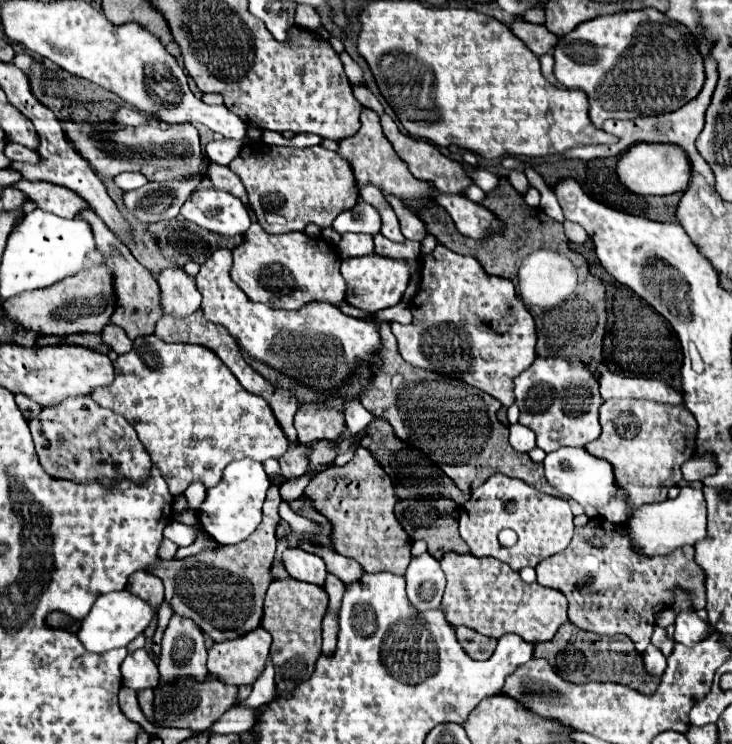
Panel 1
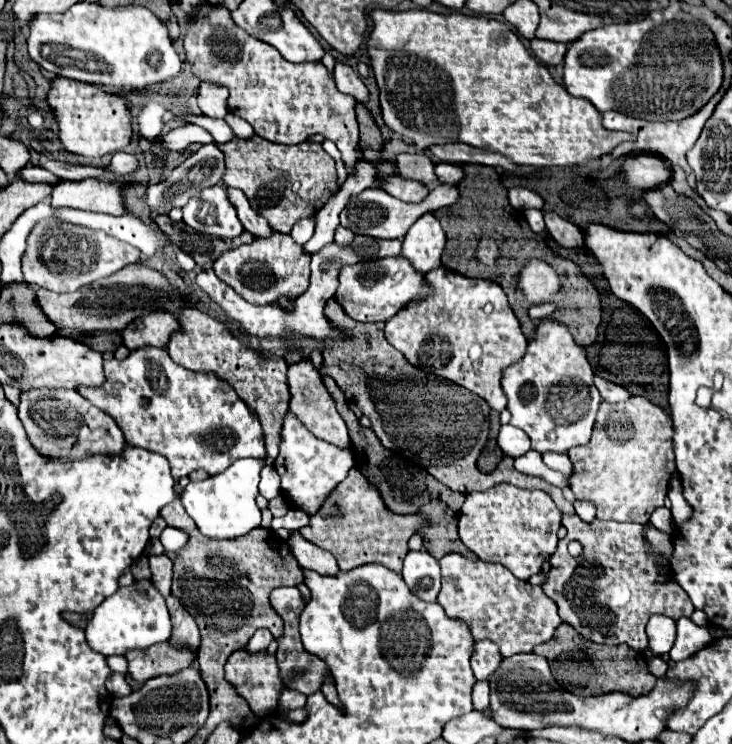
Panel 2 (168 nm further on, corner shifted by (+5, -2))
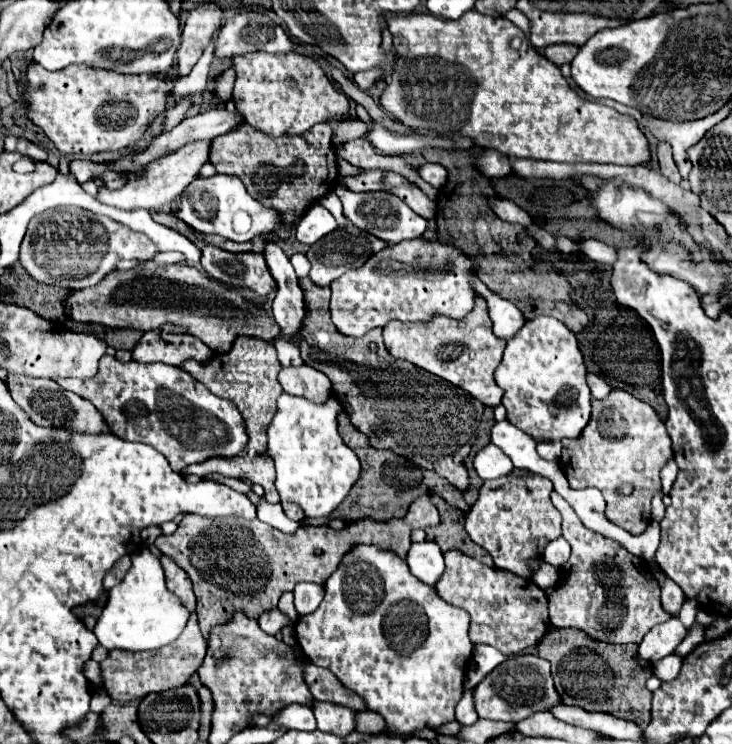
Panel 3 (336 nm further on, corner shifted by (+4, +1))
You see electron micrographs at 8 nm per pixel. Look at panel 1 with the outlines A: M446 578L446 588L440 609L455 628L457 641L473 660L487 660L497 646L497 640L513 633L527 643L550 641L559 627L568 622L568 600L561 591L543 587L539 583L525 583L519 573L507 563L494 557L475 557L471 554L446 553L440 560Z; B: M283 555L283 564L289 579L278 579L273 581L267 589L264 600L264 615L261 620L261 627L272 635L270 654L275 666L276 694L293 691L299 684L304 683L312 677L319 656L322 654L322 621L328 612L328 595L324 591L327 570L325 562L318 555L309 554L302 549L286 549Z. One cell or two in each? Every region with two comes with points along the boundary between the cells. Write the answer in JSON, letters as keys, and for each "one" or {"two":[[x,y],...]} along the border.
{"A":{"two":[[455,628],[460,625],[466,626],[481,634],[491,636],[496,640]]},"B":{"two":[[290,578],[317,584],[323,588]]}}

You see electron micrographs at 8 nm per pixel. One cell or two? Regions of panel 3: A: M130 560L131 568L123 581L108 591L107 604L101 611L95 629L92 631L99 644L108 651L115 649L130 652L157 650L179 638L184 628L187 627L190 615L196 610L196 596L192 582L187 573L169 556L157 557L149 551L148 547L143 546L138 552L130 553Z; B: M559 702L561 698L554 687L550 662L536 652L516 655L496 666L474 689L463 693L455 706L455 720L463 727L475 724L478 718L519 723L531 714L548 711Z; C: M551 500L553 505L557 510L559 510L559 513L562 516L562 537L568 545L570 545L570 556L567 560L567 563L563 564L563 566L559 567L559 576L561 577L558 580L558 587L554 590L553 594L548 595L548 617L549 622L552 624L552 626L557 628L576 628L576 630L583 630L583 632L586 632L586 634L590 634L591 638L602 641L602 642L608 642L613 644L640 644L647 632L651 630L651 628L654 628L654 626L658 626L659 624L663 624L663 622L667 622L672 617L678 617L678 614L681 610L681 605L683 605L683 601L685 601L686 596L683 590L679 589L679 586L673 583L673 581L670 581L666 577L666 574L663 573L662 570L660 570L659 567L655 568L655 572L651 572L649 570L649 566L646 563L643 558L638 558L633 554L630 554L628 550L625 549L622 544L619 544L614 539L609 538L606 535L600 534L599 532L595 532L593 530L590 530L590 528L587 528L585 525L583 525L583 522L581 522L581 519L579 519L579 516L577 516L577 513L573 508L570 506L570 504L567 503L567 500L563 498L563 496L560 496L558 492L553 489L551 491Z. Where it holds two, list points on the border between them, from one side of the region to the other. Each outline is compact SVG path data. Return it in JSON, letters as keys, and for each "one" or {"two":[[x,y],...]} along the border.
{"A":{"two":[[159,557],[158,560],[163,570],[166,587],[180,599],[191,613]]},"B":{"two":[[474,689],[473,705],[478,717]]},"C":{"two":[[655,572],[654,575],[660,587],[659,599],[661,606],[671,617]]}}

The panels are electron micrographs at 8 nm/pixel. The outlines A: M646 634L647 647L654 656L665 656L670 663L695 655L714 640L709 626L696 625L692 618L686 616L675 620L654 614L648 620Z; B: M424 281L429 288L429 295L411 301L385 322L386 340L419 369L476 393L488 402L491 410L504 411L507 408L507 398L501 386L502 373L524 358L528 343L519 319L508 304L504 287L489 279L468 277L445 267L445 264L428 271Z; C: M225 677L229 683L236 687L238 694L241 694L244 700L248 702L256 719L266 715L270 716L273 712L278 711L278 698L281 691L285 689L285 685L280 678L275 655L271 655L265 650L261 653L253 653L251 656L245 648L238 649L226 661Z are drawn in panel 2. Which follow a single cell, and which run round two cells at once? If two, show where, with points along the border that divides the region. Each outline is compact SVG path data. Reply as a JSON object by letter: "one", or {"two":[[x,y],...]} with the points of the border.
{"A":{"two":[[675,620],[676,634],[666,656]]},"B":"one","C":"one"}

